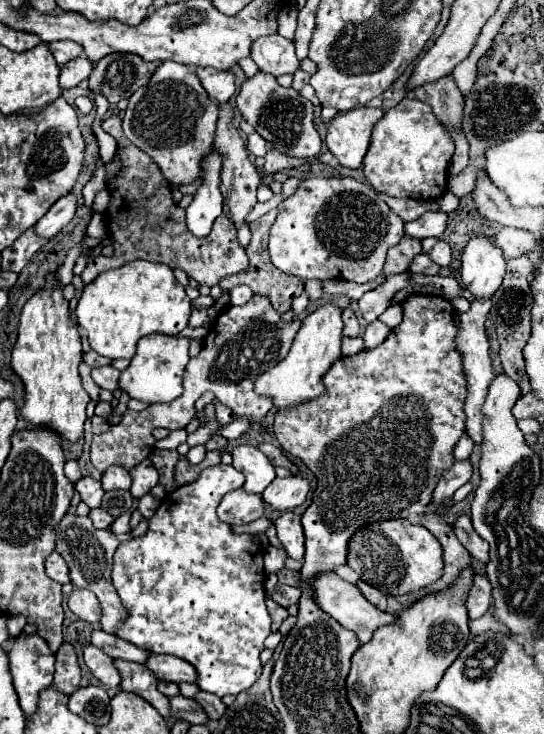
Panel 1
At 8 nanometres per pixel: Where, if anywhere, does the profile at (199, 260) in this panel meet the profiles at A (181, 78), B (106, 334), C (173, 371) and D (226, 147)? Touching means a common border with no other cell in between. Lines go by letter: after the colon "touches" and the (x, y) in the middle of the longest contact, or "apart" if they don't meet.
A: touches (143, 151)
B: touches (126, 264)
C: apart
D: touches (230, 220)

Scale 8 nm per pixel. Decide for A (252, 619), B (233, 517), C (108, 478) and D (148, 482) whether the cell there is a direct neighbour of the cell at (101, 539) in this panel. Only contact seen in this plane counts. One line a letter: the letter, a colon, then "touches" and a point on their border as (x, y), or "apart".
A: touches (115, 587)
B: apart
C: apart
D: apart

